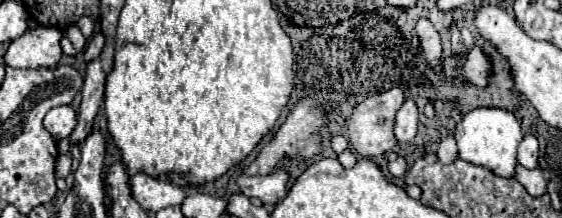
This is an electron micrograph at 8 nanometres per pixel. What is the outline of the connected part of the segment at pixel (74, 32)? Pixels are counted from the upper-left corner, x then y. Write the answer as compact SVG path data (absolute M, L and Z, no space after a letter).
M75 24L66 28L64 36L71 40L71 44L73 44L73 48L75 48L77 52L83 52L87 40L85 40L85 36L83 36L82 32Z

